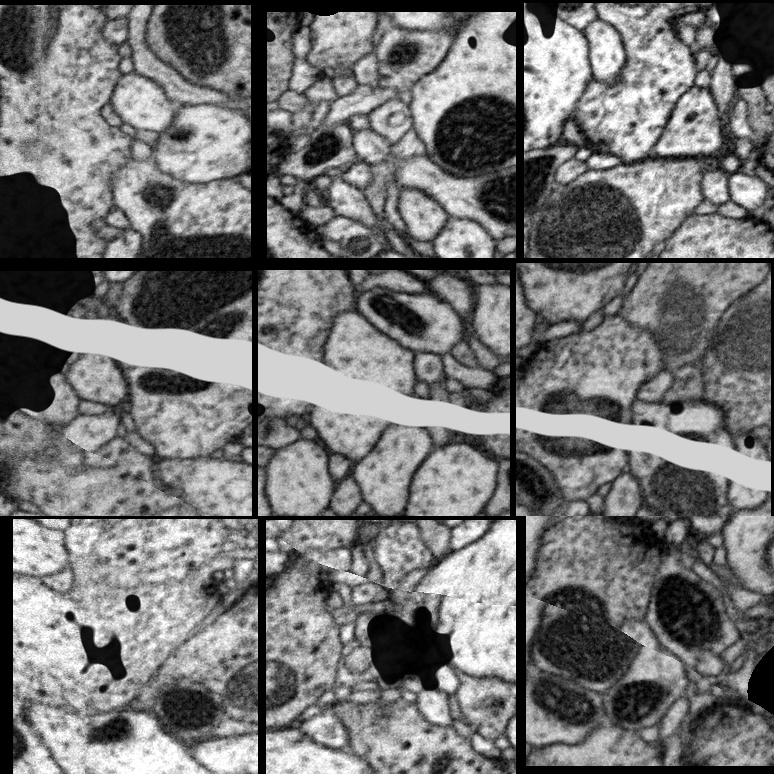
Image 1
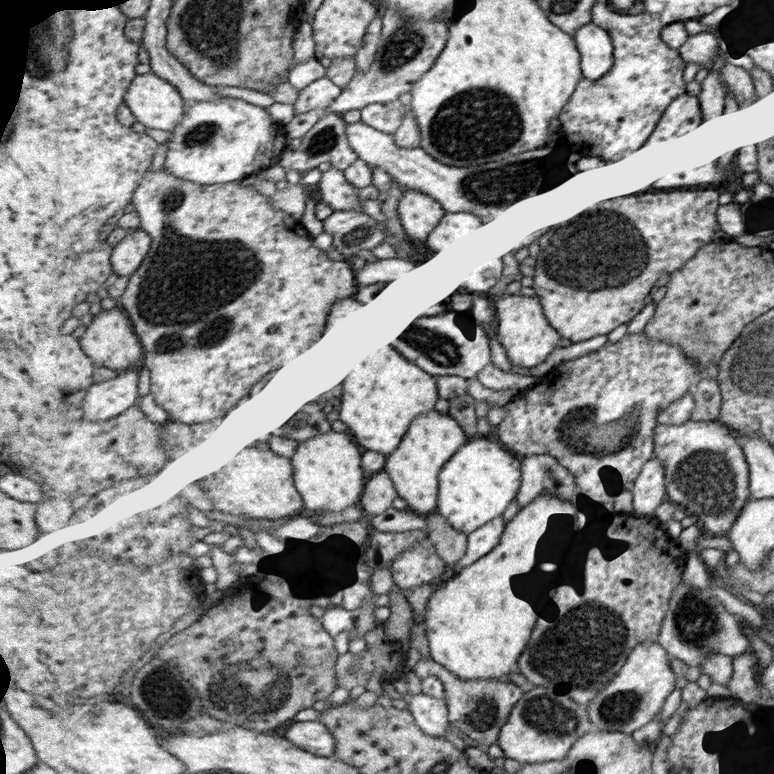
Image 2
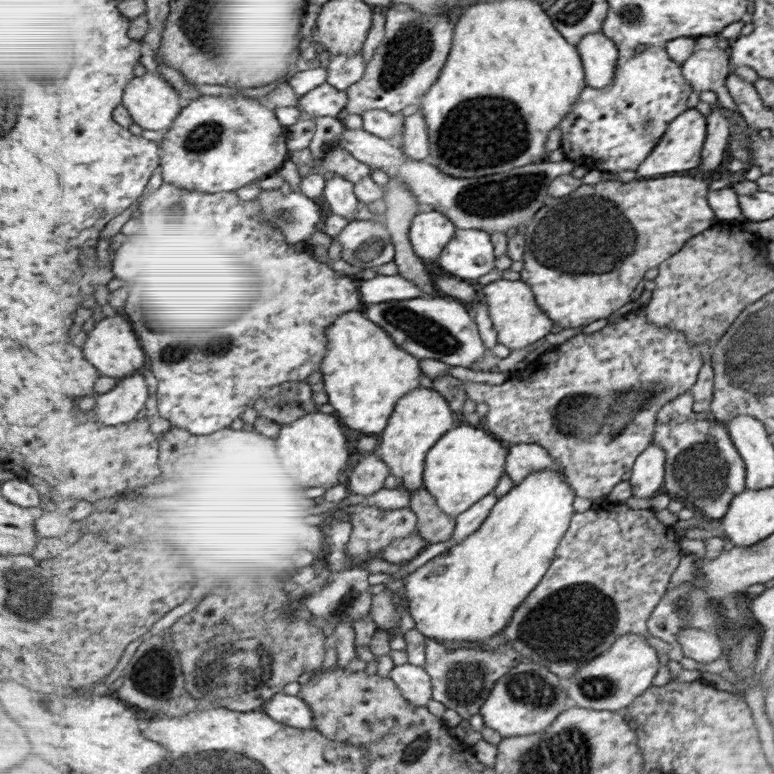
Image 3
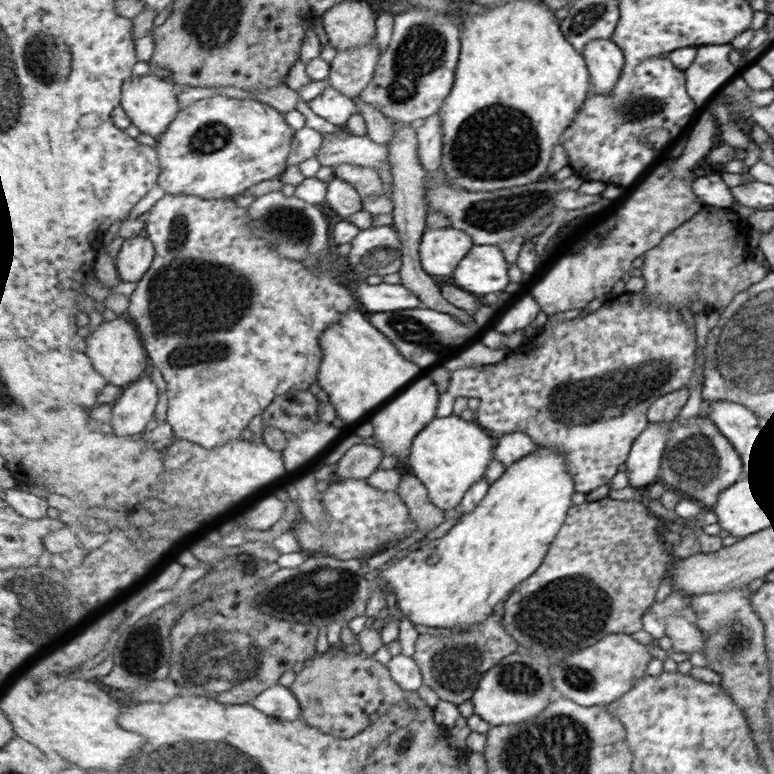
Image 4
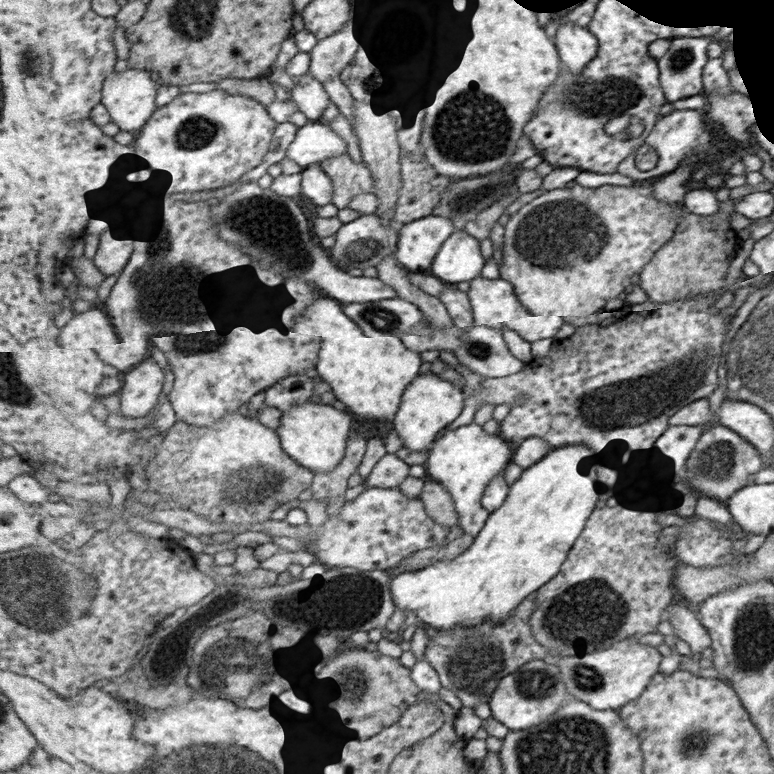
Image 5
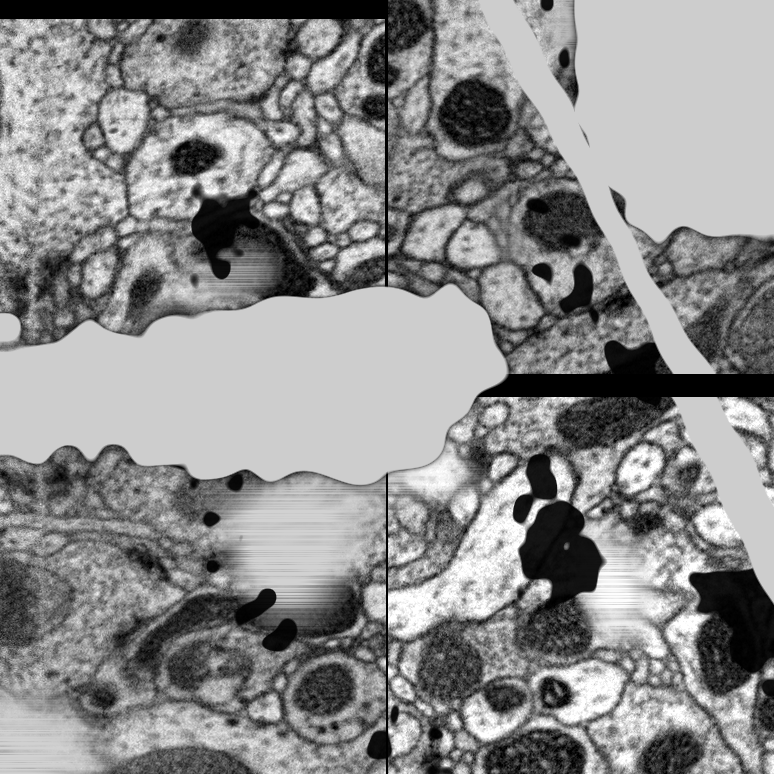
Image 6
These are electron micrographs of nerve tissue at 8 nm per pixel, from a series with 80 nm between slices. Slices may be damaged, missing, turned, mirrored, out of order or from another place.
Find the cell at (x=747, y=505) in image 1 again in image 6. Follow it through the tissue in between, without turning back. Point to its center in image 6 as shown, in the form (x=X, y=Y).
(x=734, y=410)

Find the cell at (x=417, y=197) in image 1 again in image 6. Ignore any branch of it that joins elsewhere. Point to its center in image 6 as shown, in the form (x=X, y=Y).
(x=430, y=233)

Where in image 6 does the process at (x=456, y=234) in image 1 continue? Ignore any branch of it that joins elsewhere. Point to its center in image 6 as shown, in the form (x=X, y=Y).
(x=475, y=248)

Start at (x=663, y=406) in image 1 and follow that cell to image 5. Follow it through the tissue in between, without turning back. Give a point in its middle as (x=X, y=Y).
(x=723, y=463)

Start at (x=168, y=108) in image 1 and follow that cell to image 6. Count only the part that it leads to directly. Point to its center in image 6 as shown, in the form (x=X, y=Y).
(x=127, y=117)

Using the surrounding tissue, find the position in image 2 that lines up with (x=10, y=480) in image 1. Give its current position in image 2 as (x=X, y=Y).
(x=2, y=441)

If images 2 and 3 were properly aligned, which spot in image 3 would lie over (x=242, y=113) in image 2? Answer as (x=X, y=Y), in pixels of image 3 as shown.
(x=244, y=117)

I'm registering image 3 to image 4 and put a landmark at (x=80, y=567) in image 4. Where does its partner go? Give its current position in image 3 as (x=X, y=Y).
(x=66, y=551)

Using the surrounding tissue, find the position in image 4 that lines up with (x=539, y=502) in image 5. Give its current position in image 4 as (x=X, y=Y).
(x=518, y=496)

